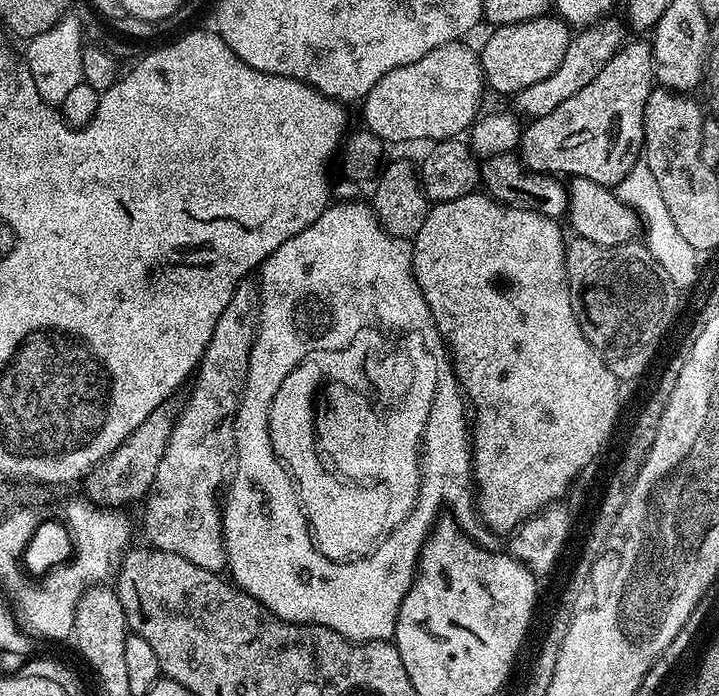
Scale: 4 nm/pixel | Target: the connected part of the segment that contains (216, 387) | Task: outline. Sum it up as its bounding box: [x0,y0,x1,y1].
[142,278,260,573]

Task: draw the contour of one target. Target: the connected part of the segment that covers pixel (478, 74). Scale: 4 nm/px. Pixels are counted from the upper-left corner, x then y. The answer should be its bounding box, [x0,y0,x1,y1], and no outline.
[363,42,486,146]

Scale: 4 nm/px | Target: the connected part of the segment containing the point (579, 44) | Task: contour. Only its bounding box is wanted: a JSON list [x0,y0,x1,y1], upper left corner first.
[511,19,626,120]

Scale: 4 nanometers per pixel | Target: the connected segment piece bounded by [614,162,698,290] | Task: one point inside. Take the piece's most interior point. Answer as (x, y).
(639, 189)

